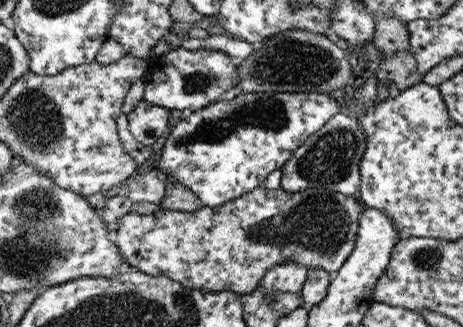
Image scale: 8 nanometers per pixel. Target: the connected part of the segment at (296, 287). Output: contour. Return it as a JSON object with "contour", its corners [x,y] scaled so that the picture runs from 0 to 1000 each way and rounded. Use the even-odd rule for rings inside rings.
{"contour":[[[607,801],[583,817],[562,859],[579,924],[596,911],[585,905],[585,896],[650,896],[654,869],[663,859],[665,832],[663,813],[641,801]]]}

